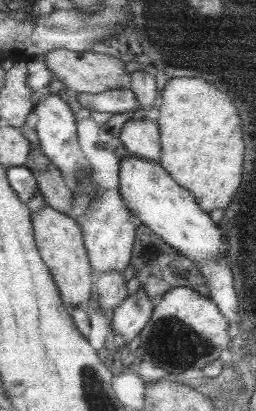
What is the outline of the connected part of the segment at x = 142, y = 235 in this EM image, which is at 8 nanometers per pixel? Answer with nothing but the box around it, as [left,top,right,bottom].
[129,224,208,304]

